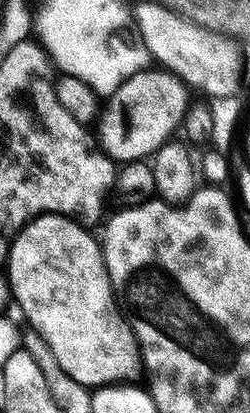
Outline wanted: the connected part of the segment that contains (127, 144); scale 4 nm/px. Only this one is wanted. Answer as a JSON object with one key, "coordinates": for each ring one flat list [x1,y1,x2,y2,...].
{"coordinates":[[145,69,131,75,115,93,107,96,98,130,98,143,117,164,147,160,181,130,190,106,190,88,176,75,163,69]]}

